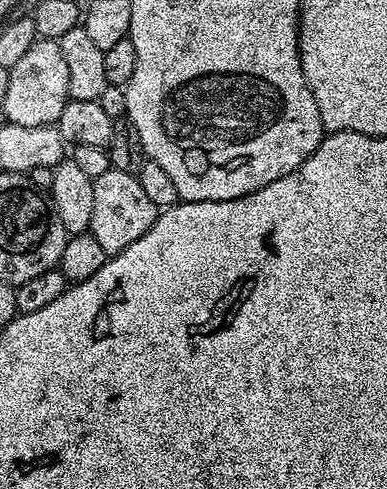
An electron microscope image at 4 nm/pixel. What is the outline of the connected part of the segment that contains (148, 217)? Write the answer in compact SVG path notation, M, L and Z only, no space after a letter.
M109 168L107 172L100 174L100 178L94 180L89 233L96 238L96 242L100 242L107 257L112 257L120 250L132 246L132 242L136 242L140 234L148 234L159 211L160 209L145 196L135 173Z

